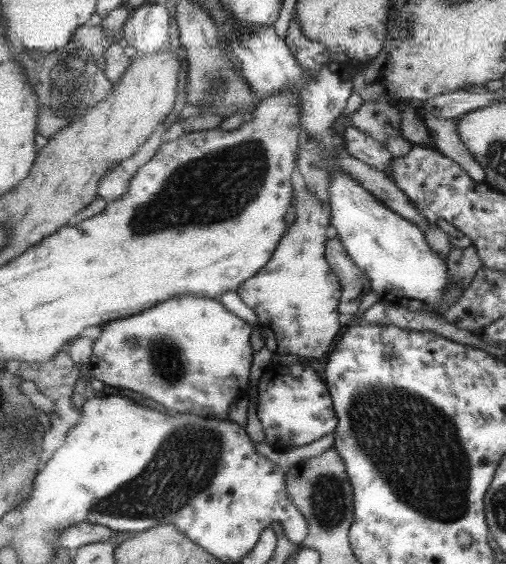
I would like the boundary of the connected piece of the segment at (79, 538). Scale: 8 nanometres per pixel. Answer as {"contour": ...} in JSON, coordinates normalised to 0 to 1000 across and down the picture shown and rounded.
{"contour":[[[176,926],[154,927],[154,933],[142,936],[123,938],[119,943],[119,968],[126,972],[150,972],[170,968],[170,965],[192,963],[202,959],[229,959],[231,941],[221,940],[217,934],[186,929]]]}

